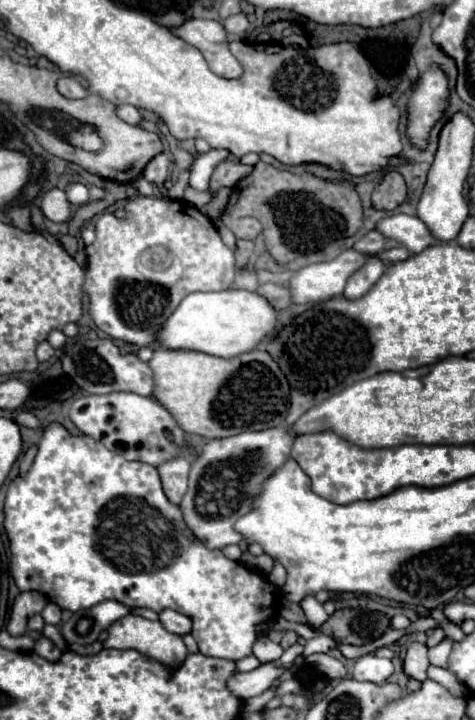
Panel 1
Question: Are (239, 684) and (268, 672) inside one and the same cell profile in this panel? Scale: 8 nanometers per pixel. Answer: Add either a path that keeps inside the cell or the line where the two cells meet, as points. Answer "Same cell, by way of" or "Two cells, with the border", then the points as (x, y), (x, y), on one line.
Same cell, by way of (253, 680)

